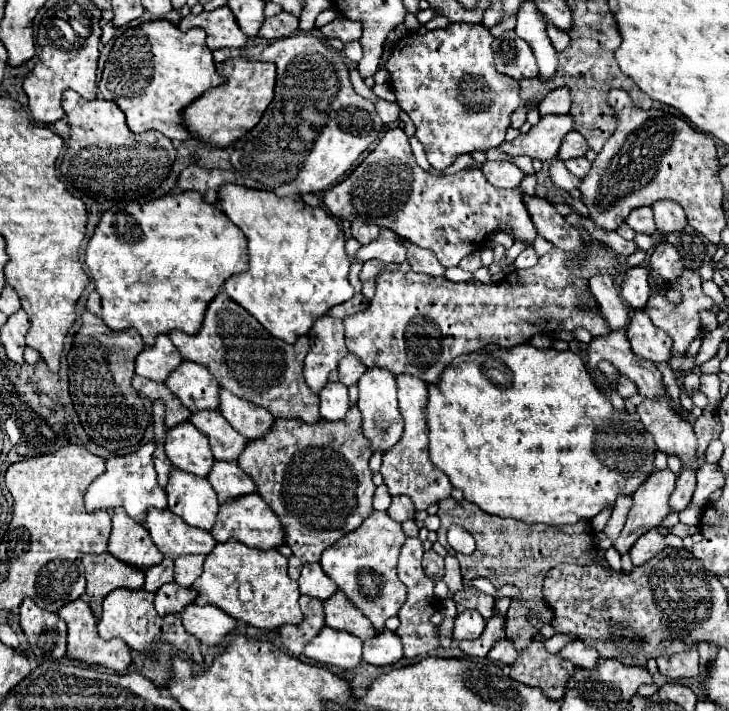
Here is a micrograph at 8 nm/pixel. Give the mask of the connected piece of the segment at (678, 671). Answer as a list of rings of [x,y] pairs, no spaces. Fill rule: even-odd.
[[[691,647],[679,655],[673,655],[673,657],[659,657],[657,665],[659,665],[659,673],[671,681],[695,677],[695,675],[699,675],[697,647]]]

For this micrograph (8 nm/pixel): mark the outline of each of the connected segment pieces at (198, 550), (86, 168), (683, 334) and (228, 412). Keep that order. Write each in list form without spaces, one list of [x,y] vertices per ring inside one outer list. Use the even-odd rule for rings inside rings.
[[[149,509],[147,529],[157,549],[169,559],[183,555],[209,555],[217,545],[211,533],[179,521],[169,509]]]
[[[63,91],[65,121],[71,127],[61,173],[67,181],[87,197],[105,201],[137,201],[155,193],[169,177],[175,163],[175,149],[171,139],[159,131],[135,135],[127,129],[123,111],[105,99],[87,101],[75,91]]]
[[[685,269],[683,275],[675,281],[675,285],[663,283],[663,285],[657,287],[657,291],[649,297],[649,303],[647,303],[647,307],[645,307],[645,313],[651,317],[651,321],[653,321],[659,329],[663,329],[667,335],[671,335],[671,339],[673,339],[673,355],[675,355],[675,357],[683,357],[683,355],[687,353],[689,343],[691,343],[691,341],[695,339],[695,335],[701,331],[699,311],[701,311],[701,309],[709,309],[711,305],[713,305],[713,299],[707,297],[707,295],[703,293],[703,289],[701,289],[701,277],[699,277],[695,271]],[[665,289],[677,289],[677,291],[681,291],[683,303],[681,303],[681,305],[669,303],[669,301],[665,299]]]
[[[221,391],[221,415],[233,425],[235,431],[239,431],[247,439],[259,439],[267,429],[271,429],[271,423],[275,423],[275,417],[253,403],[247,403],[229,391]]]

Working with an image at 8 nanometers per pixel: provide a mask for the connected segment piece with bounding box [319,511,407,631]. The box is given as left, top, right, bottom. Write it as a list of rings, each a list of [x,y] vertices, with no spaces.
[[[373,511],[359,529],[347,533],[339,539],[337,545],[331,545],[323,551],[319,565],[335,581],[335,585],[351,599],[351,603],[361,609],[377,631],[385,629],[385,621],[395,617],[401,605],[405,603],[405,585],[397,577],[397,557],[405,541],[401,523],[395,523],[385,511]]]

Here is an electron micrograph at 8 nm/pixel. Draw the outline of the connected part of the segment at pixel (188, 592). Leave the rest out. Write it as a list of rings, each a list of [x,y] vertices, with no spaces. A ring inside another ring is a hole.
[[[167,583],[155,593],[155,609],[159,617],[165,617],[169,613],[181,613],[183,607],[195,601],[195,597],[197,593],[193,589],[183,589],[175,583]]]

